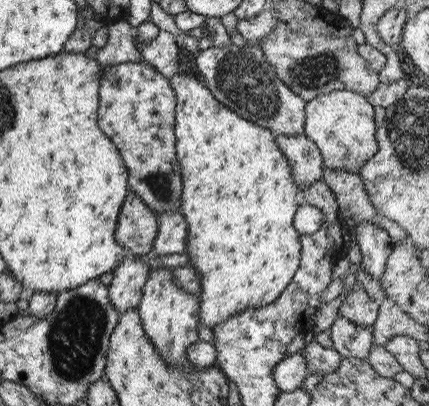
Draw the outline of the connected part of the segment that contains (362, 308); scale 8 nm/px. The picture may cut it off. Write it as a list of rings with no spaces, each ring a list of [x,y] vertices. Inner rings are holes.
[[[360,288],[349,291],[339,306],[339,316],[352,321],[356,326],[372,327],[377,317],[378,303],[371,301]]]

